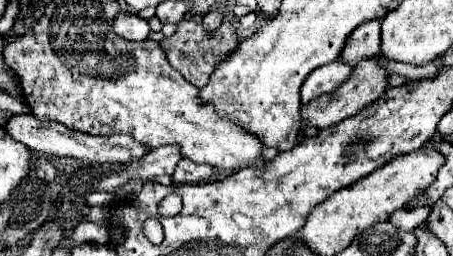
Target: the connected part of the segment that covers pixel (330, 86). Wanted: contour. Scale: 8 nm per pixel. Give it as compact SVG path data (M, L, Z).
M343 60L331 62L327 66L319 66L319 70L315 70L315 74L309 74L307 82L303 82L301 102L307 104L309 100L321 94L329 94L331 90L339 88L351 76L351 70L353 68L347 66Z

